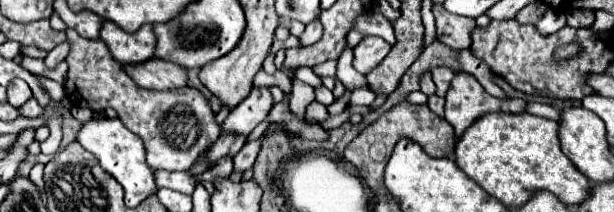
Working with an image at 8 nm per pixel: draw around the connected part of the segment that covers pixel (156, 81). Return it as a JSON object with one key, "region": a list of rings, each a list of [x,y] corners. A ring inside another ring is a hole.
{"region":[[[153,58],[145,64],[125,66],[125,70],[143,88],[171,90],[171,88],[187,86],[187,70],[183,66],[177,66],[177,64],[167,62],[167,60]]]}

